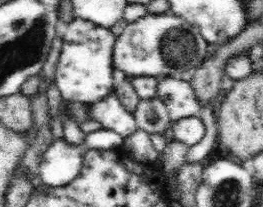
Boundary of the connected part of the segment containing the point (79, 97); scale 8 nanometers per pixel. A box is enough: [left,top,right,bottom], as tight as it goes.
[55,17,116,105]

